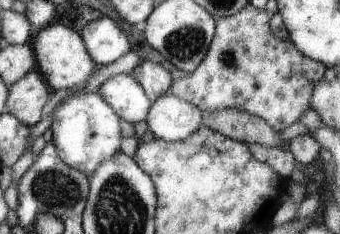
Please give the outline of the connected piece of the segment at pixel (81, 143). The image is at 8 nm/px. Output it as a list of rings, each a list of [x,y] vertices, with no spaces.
[[[82,91],[66,97],[57,104],[50,118],[52,142],[57,145],[62,160],[67,165],[88,173],[89,176],[100,163],[120,150],[120,142],[123,138],[120,136],[120,117],[109,104],[106,104],[103,96],[98,92]]]

